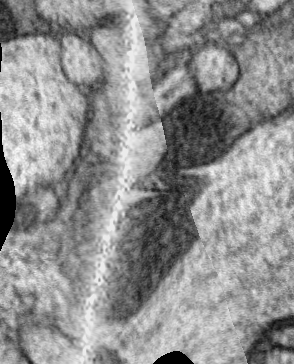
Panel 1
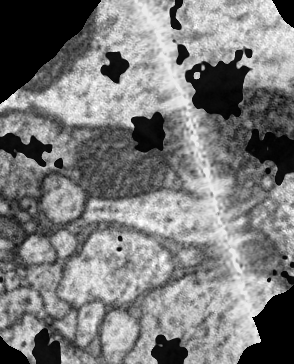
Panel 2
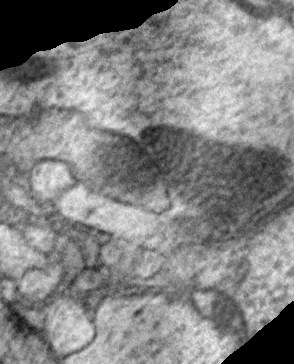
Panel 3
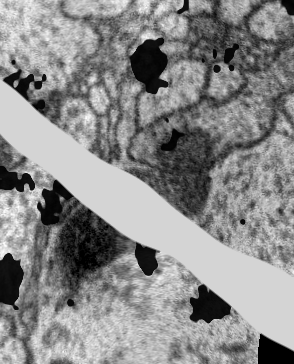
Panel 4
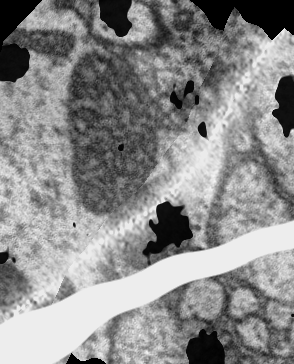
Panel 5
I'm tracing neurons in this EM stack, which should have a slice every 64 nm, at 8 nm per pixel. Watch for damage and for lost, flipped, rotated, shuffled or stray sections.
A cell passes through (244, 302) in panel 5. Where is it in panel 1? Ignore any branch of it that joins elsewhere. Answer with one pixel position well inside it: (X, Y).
(175, 41)

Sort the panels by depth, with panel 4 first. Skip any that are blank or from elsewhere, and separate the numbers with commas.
4, 3, 1, 2, 5

